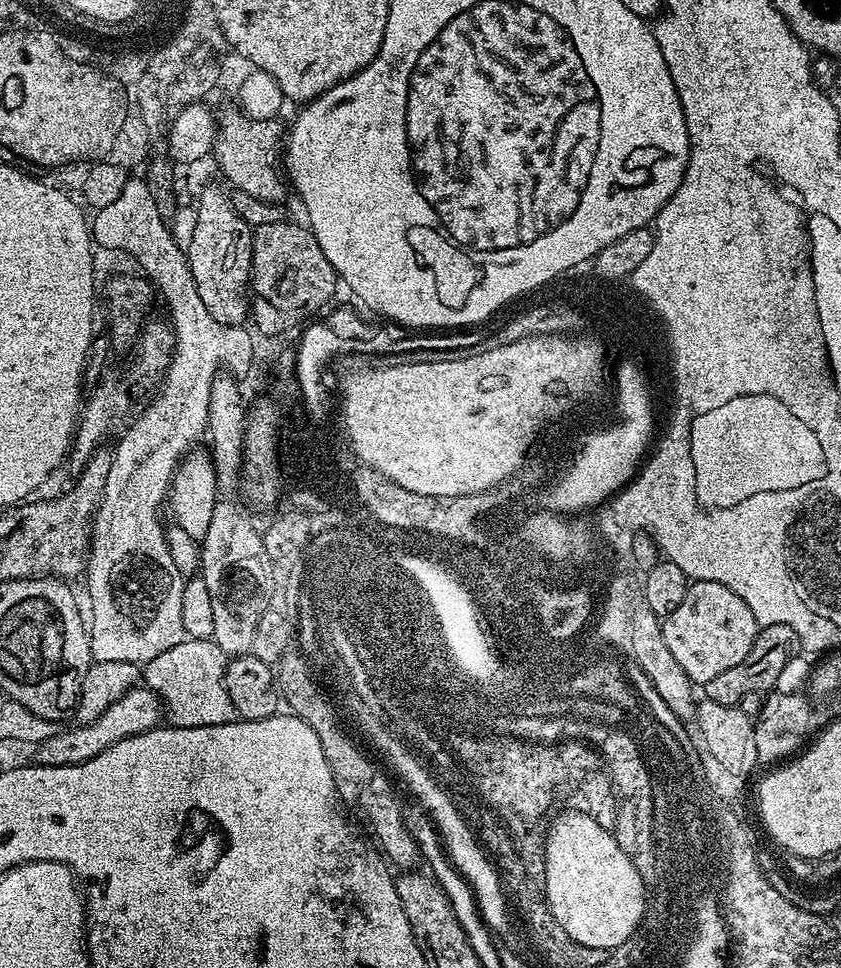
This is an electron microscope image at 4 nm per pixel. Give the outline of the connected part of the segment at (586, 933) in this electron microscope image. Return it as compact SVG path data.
M564 812L556 820L556 825L553 826L552 832L547 833L544 841L544 852L545 852L545 868L548 869L546 875L548 891L554 896L553 904L556 904L556 917L562 920L564 927L569 928L571 937L574 942L580 943L582 946L590 948L618 948L622 946L623 936L628 936L633 926L636 925L638 914L642 910L642 881L639 878L638 870L635 869L634 864L630 858L627 857L626 853L623 852L622 847L617 843L615 835L612 835L604 828L600 828L600 824L592 816L587 816L584 812Z

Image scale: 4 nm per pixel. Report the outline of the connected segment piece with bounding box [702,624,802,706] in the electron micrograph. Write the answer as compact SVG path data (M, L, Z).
M775 624L760 628L754 638L754 646L750 646L750 654L746 654L746 658L742 658L738 666L733 666L730 670L725 670L722 674L710 678L710 682L702 686L703 695L714 702L722 702L722 706L738 706L742 698L755 697L756 692L768 694L775 689L778 674L785 669L786 662L801 655L801 652L798 634L794 634L790 626Z

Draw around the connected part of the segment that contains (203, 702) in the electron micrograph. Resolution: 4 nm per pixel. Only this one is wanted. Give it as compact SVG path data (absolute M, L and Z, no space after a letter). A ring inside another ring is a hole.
M185 638L178 642L178 646L170 646L158 658L150 658L148 664L143 665L142 680L150 691L159 698L166 720L173 728L193 728L194 726L218 726L228 724L237 719L234 702L228 693L224 675L228 669L229 657L216 645L211 638L205 640L192 640Z

